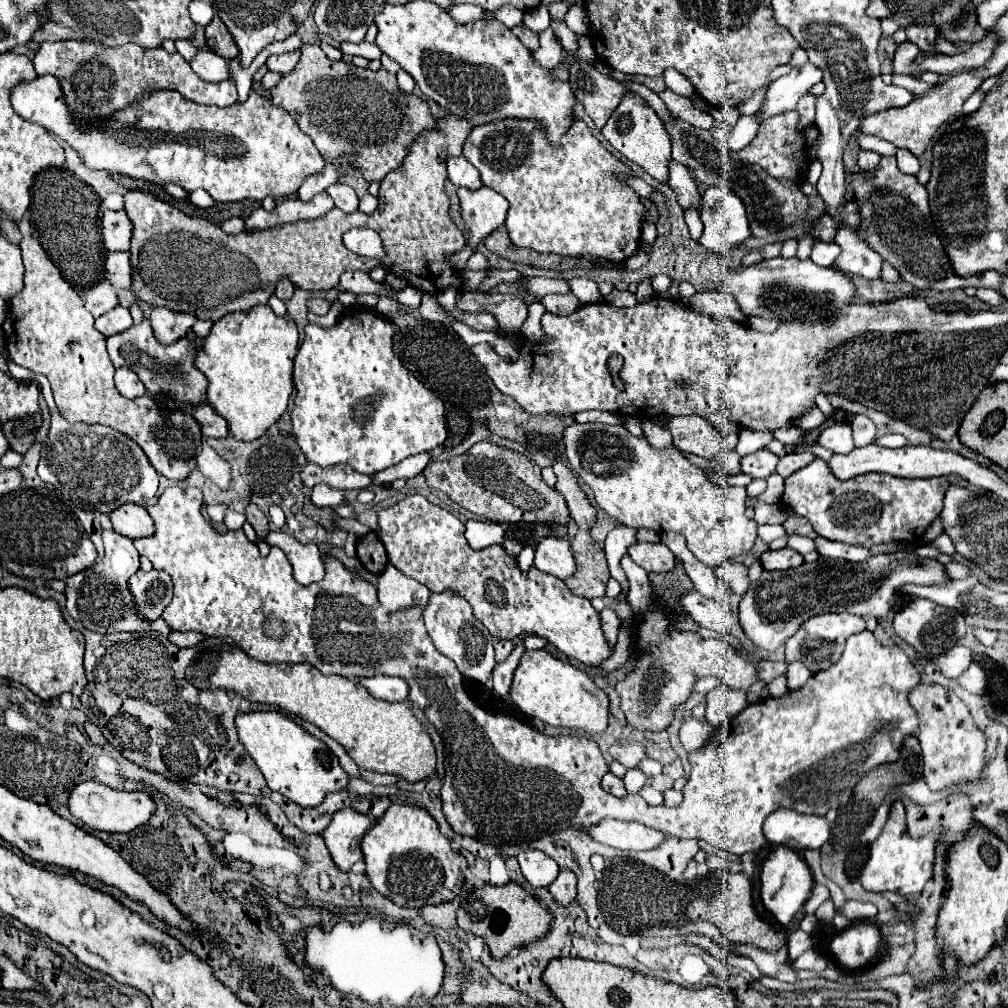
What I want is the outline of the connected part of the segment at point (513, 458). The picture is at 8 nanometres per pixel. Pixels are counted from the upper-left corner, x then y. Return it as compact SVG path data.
M490 441L476 443L468 453L450 461L430 463L424 469L428 487L444 491L464 509L496 523L556 523L568 525L570 513L564 497L542 481L540 467L528 457L506 451Z

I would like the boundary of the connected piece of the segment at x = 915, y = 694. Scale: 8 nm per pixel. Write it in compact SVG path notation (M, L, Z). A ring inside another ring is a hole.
M918 685L910 695L920 715L918 741L924 747L924 779L932 791L942 791L964 781L976 781L988 765L986 735L974 723L968 705L942 685Z

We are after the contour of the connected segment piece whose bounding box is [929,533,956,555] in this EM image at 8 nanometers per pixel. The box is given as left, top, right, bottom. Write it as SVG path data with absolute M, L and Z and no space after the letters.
M942 533L935 539L935 541L929 544L936 547L941 553L944 554L953 555L956 552L952 540L945 533Z

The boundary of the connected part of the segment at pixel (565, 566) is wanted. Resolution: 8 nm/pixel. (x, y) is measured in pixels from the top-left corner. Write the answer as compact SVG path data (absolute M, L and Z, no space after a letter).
M546 537L536 545L536 557L534 567L542 573L554 575L558 579L566 579L568 575L574 575L576 563L570 553L570 541L568 539L556 539Z

